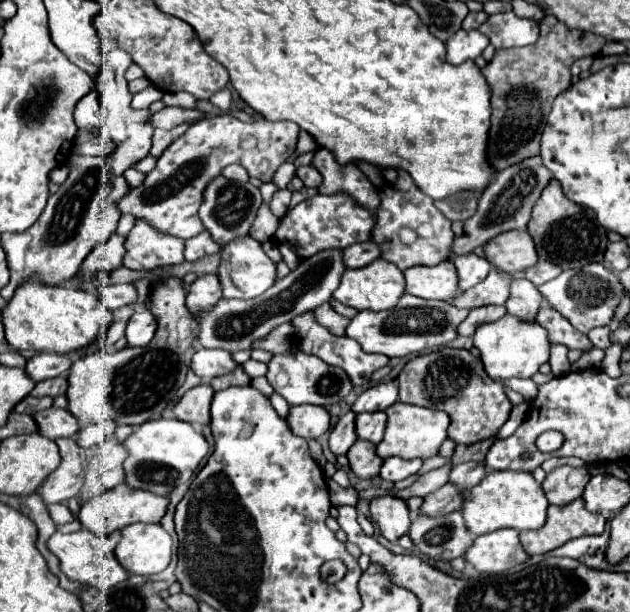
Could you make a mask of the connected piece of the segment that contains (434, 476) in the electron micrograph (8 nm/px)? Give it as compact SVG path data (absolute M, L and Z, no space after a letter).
M448 465L438 467L438 469L432 469L432 471L424 473L422 477L418 477L418 479L408 487L408 489L398 491L398 493L396 493L396 497L404 499L404 501L406 501L406 499L410 499L410 497L414 497L414 495L426 497L428 493L436 491L438 487L442 487L442 485L448 481L448 471L450 471L450 467L448 467Z

